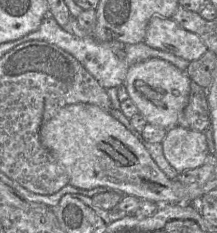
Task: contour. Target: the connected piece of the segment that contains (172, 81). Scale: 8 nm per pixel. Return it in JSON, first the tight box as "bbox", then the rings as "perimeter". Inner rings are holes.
{"bbox":[123,58,191,130],"perimeter":[[[149,58],[135,63],[128,70],[123,84],[128,98],[147,123],[169,130],[178,126],[178,120],[186,107],[191,91],[191,80],[185,71],[159,58]]]}

